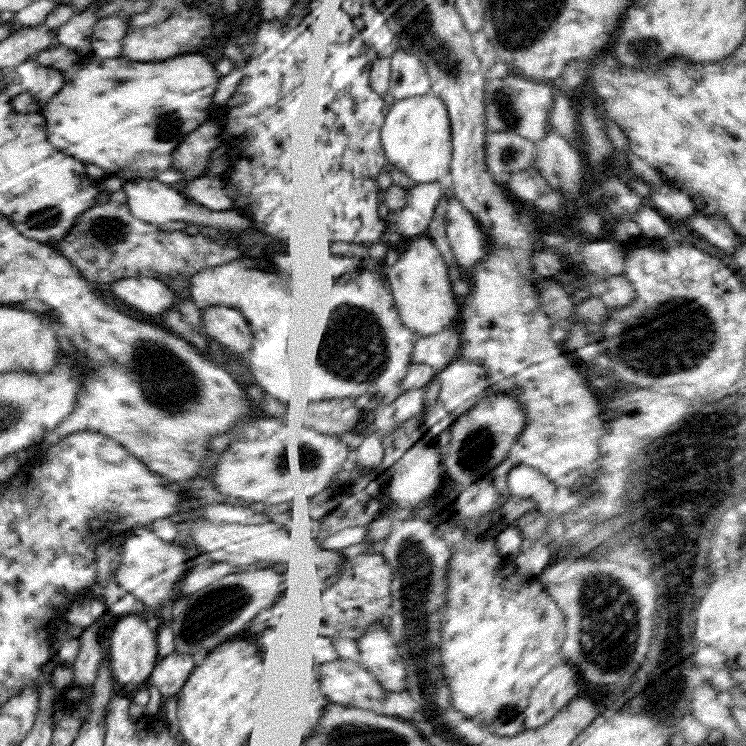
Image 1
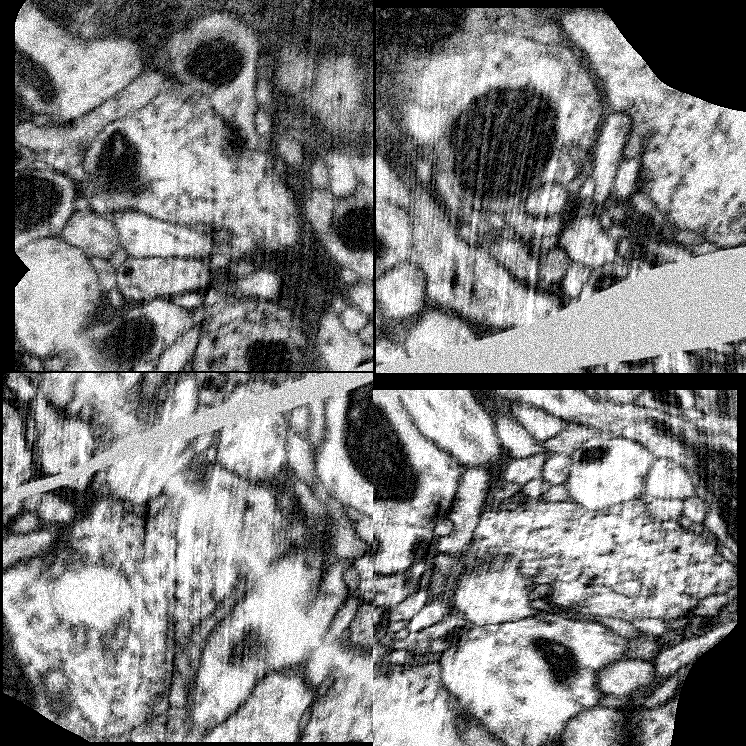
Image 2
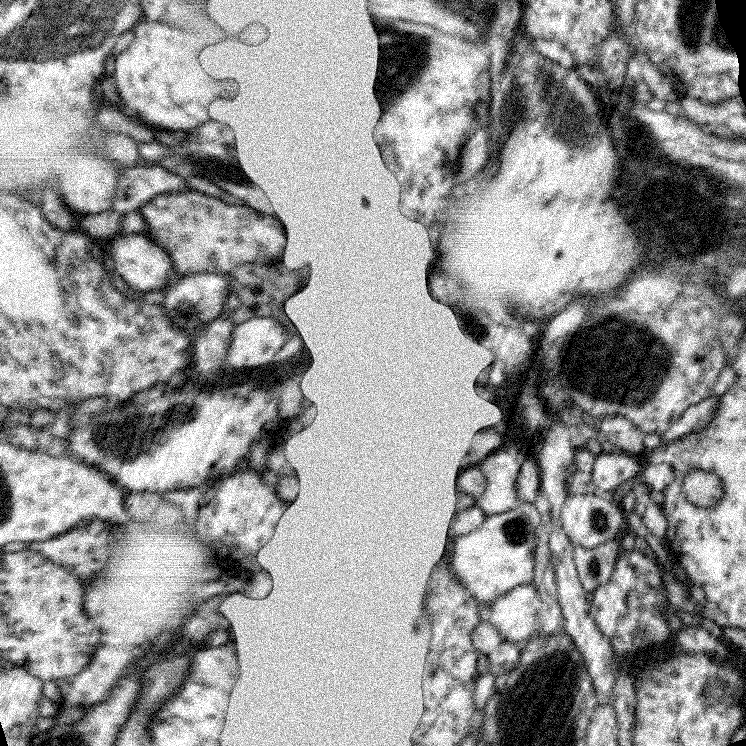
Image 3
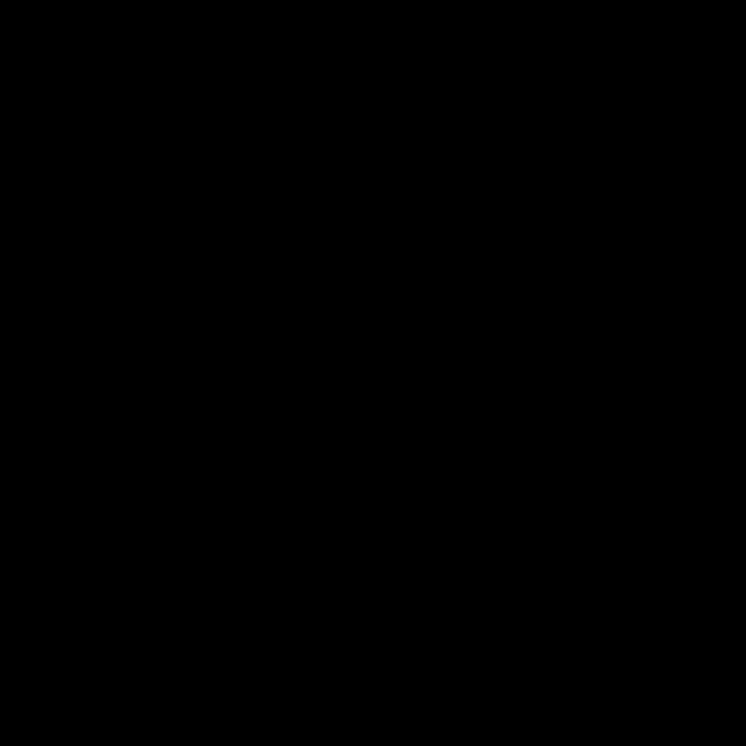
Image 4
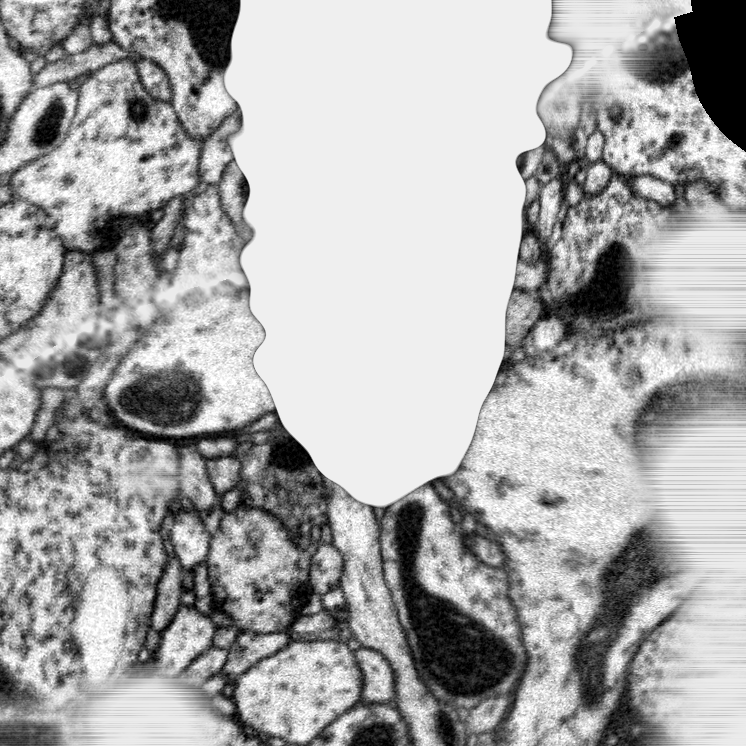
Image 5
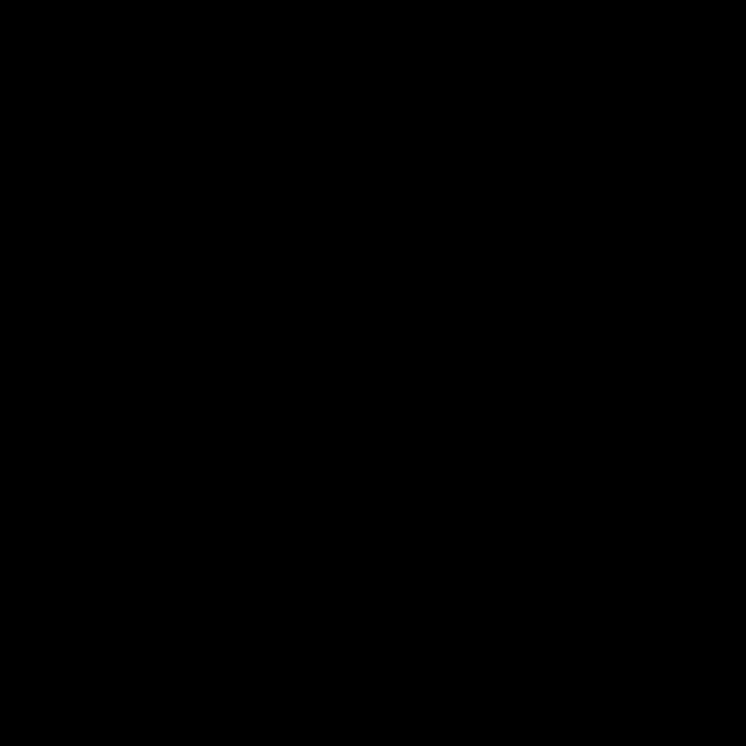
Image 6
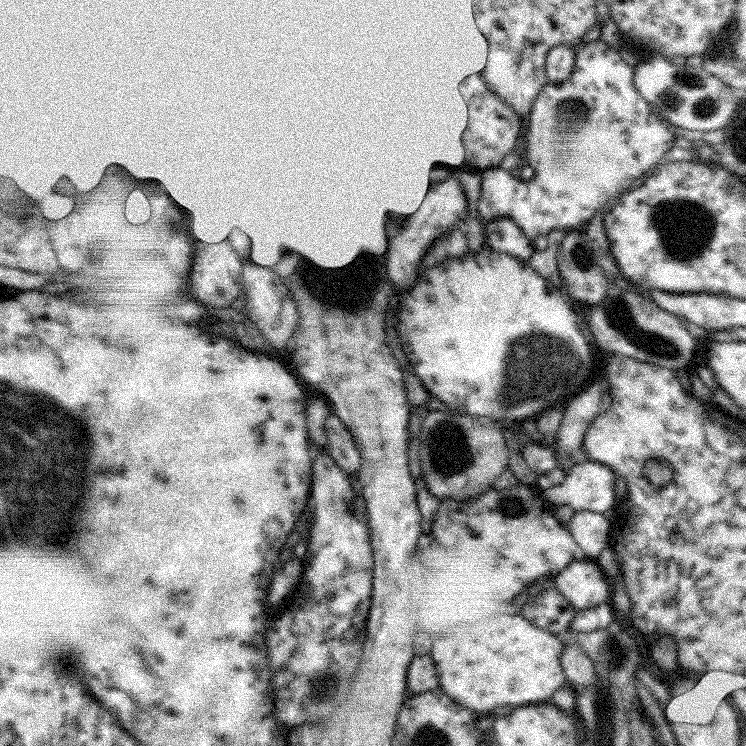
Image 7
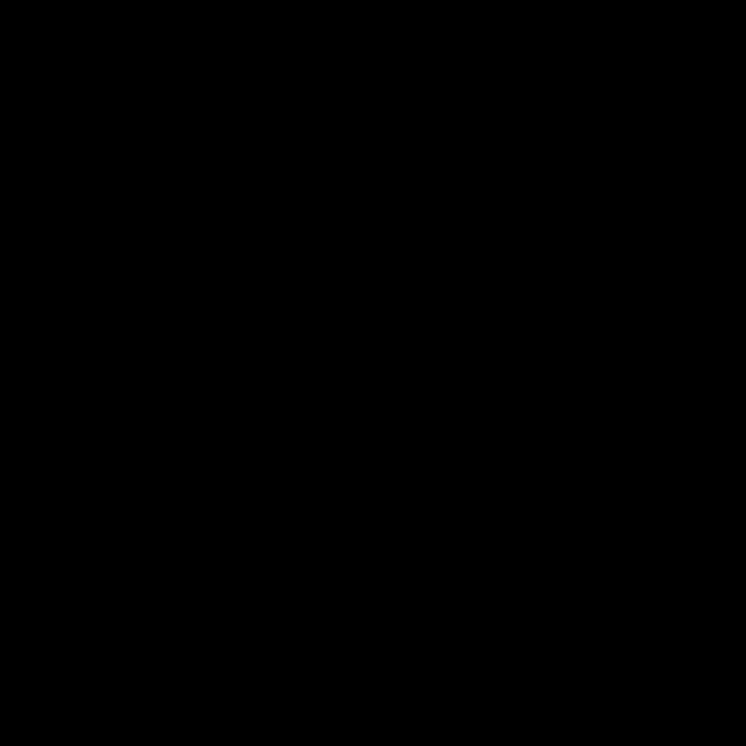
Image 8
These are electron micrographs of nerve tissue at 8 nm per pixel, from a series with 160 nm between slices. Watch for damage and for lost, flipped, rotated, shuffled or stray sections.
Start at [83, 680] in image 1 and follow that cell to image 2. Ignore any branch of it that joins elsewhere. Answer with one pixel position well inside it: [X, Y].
[47, 507]

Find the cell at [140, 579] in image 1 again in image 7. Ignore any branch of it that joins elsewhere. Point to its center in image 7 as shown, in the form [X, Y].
[587, 487]

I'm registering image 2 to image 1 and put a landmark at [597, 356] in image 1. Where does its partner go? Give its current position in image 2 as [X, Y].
[453, 184]

